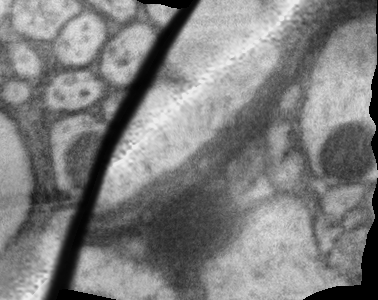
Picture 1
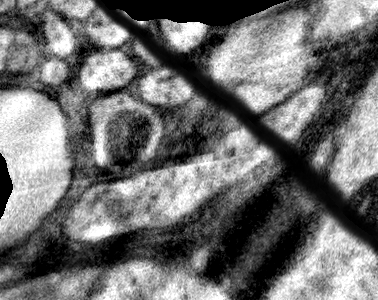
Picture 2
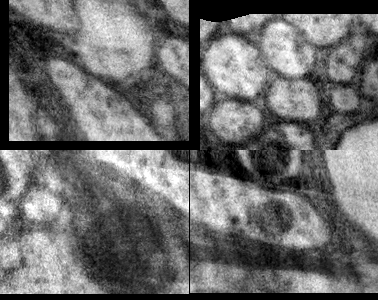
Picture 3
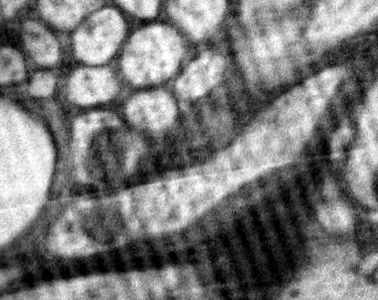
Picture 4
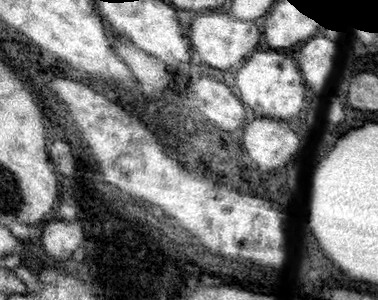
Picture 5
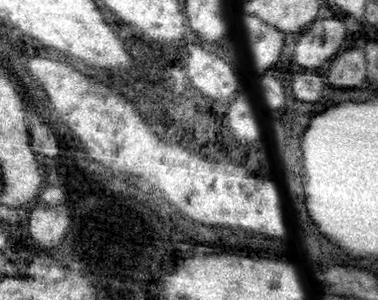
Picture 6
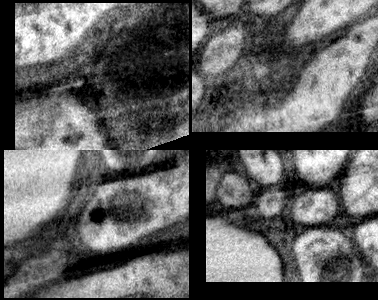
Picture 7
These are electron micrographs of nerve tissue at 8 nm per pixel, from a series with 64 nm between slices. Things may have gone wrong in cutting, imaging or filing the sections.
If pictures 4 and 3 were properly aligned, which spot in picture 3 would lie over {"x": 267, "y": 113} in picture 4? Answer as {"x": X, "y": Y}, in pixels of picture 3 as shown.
{"x": 118, "y": 103}

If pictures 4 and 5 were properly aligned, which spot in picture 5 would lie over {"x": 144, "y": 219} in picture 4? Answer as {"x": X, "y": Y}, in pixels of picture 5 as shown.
{"x": 275, "y": 248}

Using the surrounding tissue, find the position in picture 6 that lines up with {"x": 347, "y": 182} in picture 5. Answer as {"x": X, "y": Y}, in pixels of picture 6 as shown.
{"x": 329, "y": 162}

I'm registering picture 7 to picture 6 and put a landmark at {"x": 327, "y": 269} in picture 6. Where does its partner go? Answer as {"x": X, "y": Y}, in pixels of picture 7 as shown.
{"x": 61, "y": 255}

